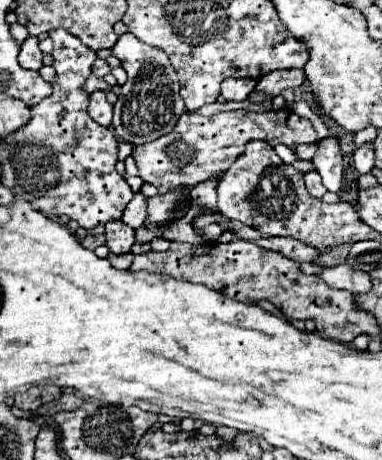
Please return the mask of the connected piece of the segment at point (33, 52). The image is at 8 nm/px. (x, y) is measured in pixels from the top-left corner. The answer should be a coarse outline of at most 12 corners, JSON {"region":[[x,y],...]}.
{"region":[[27,37],[19,51],[23,69],[39,71],[43,53],[37,37]]}

